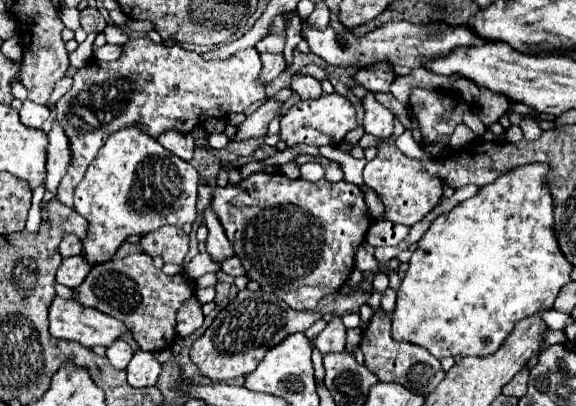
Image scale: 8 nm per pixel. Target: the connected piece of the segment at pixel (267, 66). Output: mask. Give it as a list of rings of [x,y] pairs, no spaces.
[[[260,55],[262,57],[262,63],[264,63],[264,69],[262,69],[262,83],[268,85],[274,77],[278,77],[284,69],[286,69],[286,59],[284,55]]]

